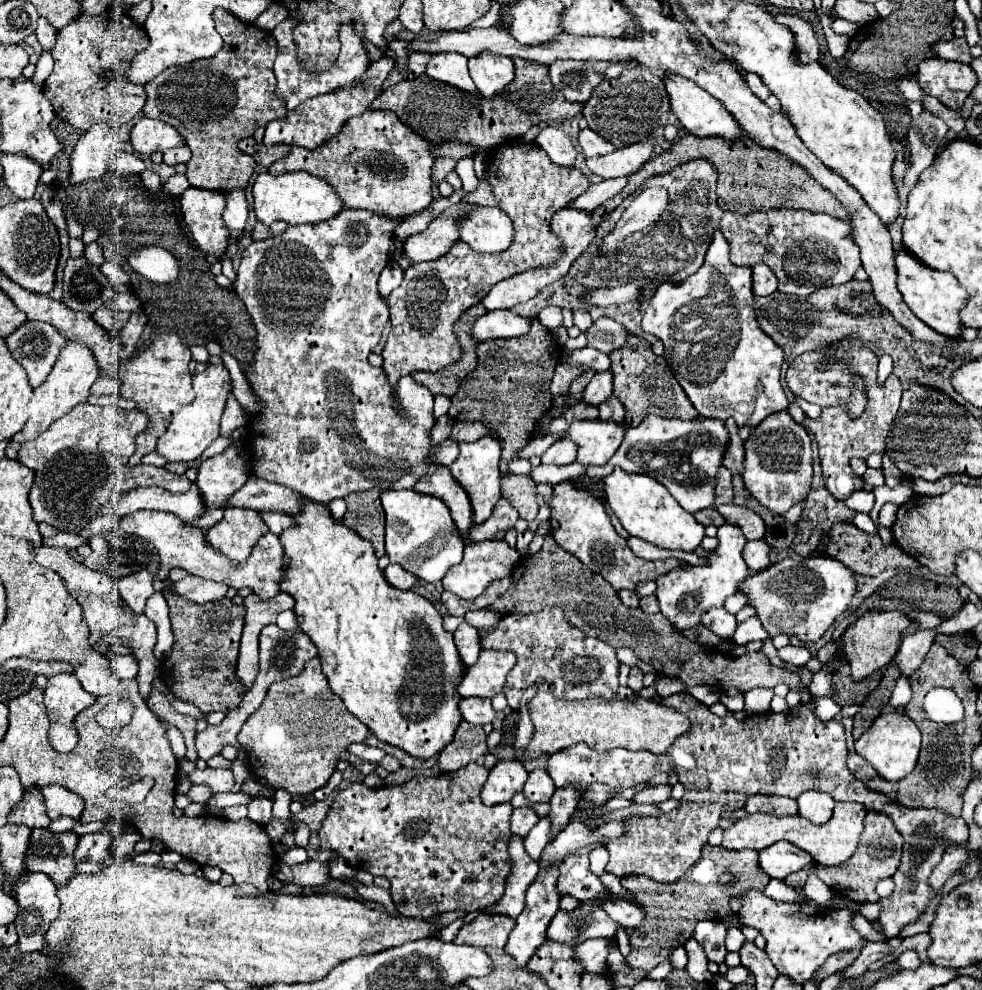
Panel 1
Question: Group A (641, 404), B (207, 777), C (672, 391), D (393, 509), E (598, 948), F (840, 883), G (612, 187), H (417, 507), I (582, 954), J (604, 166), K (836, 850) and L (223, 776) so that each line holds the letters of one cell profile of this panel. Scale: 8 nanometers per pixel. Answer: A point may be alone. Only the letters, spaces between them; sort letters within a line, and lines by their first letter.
A C
B L
D H
E I
F
G
J
K

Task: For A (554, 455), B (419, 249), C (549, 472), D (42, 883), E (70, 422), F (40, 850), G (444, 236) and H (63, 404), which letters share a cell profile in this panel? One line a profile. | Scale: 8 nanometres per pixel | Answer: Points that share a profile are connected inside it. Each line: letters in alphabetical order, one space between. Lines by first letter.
A
B G
C
D
E
F
H

